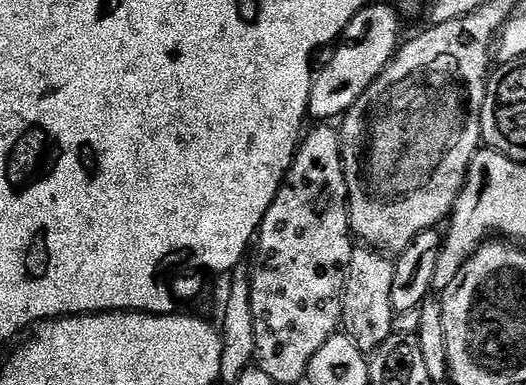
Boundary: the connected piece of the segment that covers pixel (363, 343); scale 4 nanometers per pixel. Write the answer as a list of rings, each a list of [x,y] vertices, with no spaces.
[[[370,246],[351,249],[349,266],[343,274],[342,335],[349,337],[364,354],[375,352],[396,331],[397,314],[393,310],[391,287],[395,260]]]

